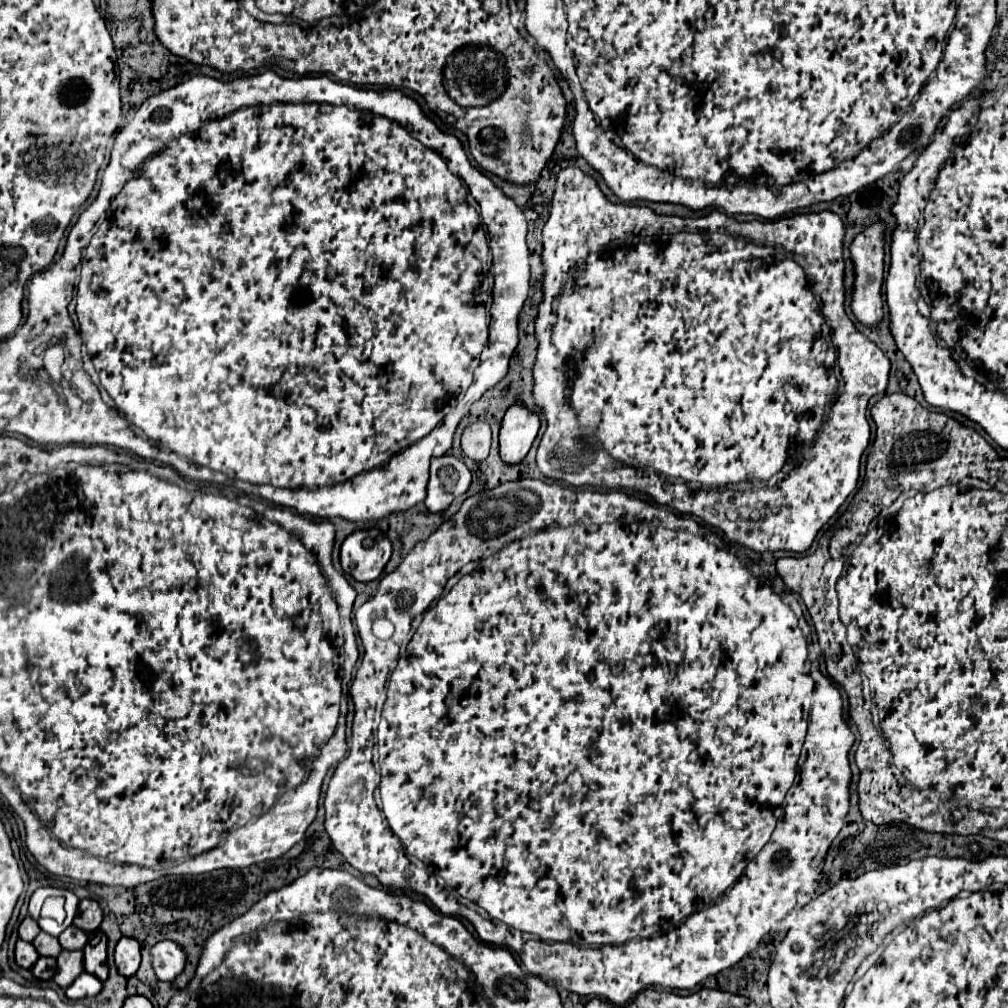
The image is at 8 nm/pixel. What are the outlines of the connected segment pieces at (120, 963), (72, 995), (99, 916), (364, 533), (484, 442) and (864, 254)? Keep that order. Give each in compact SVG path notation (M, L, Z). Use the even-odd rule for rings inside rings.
M123 936L115 948L115 964L121 976L129 978L139 970L141 964L141 946L135 938L127 938Z
M83 972L77 976L77 980L65 990L67 998L69 1000L83 1000L83 998L91 998L91 996L97 996L101 992L103 984L99 982L99 978Z
M81 900L79 902L79 912L73 920L73 924L85 932L93 932L99 928L103 920L103 910L97 904L97 900Z
M377 528L355 530L341 546L341 566L355 580L371 582L381 576L385 564L391 558L391 540ZM373 538L373 548L363 548L363 540Z
M479 420L475 424L465 426L461 434L461 450L465 452L465 456L477 462L485 460L489 454L489 446L491 446L491 428L487 422Z
M877 222L857 234L849 246L851 262L855 266L855 282L853 282L853 294L851 294L851 310L857 316L859 322L865 326L877 326L883 318L883 298L881 298L881 286L883 286L883 224Z

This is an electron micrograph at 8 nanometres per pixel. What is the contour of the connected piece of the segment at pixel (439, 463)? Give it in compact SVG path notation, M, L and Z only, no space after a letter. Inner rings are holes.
M439 456L431 460L431 478L427 484L425 506L431 512L443 512L453 498L463 494L471 484L471 470L455 456Z

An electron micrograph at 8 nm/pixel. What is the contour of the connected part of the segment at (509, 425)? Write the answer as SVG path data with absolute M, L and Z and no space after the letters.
M515 402L513 406L509 406L501 422L501 434L499 434L501 458L507 464L521 462L527 456L539 432L539 426L541 426L539 414L529 410L523 402Z

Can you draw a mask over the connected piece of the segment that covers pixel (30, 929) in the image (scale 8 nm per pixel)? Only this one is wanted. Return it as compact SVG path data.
M27 916L27 918L21 922L21 926L19 926L19 938L21 938L21 940L27 940L27 942L33 942L39 932L41 932L41 928L39 928L39 924L37 924L31 916Z

